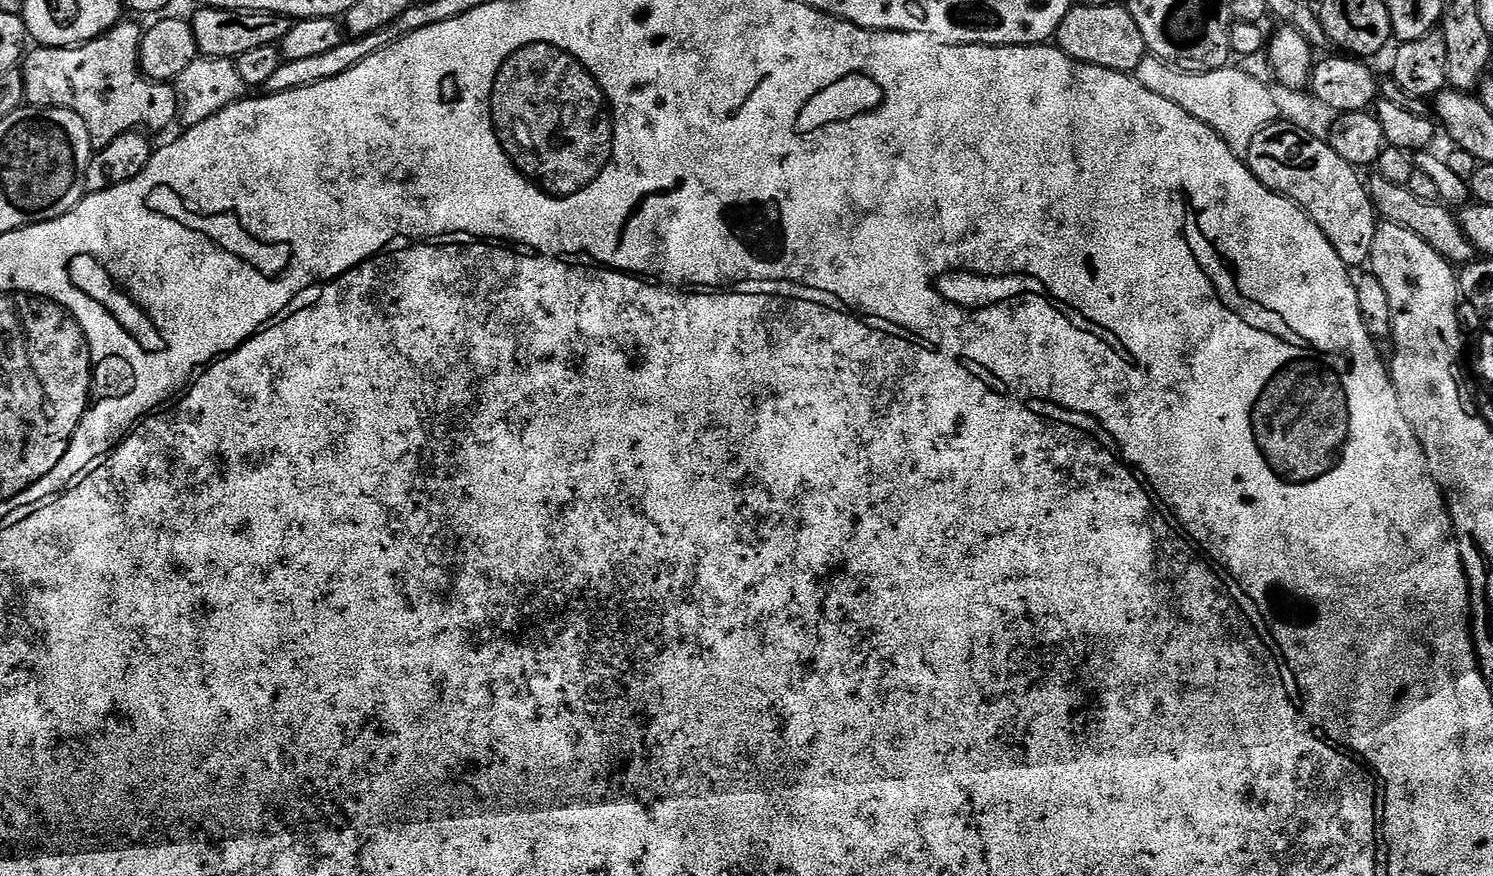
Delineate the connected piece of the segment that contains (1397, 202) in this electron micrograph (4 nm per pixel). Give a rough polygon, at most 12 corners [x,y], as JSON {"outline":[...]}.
{"outline":[[1379,174],[1366,187],[1381,221],[1434,246],[1453,266],[1476,247],[1447,204],[1422,202]]}

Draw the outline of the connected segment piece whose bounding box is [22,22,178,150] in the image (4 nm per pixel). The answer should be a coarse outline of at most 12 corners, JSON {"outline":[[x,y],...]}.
{"outline":[[142,28],[33,47],[25,101],[86,122],[96,150],[176,124],[140,70]]}

